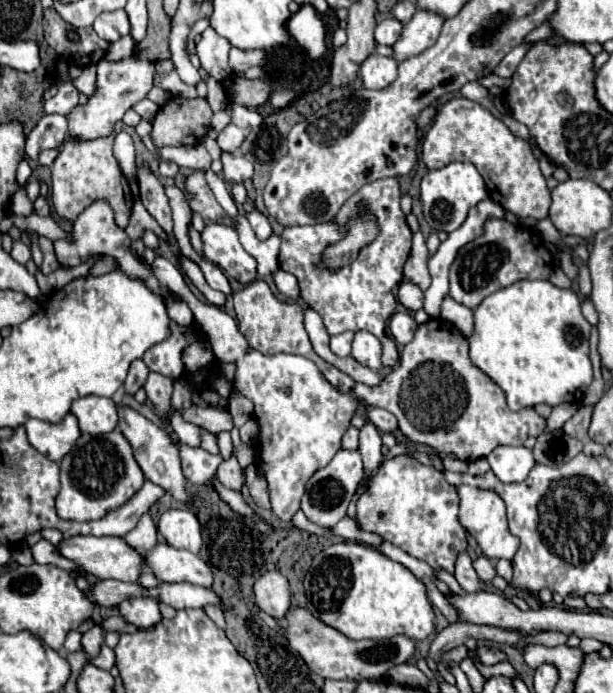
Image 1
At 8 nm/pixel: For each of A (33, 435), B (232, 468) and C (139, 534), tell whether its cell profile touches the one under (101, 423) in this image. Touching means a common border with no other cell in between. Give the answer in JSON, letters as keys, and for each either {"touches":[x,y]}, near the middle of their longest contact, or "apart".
{"A":{"touches":[76,421]},"B":"apart","C":"apart"}

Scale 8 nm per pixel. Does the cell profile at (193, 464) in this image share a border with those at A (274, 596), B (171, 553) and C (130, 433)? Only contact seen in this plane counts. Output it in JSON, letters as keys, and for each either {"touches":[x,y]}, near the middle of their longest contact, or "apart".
{"A":"apart","B":"apart","C":{"touches":[178,457]}}

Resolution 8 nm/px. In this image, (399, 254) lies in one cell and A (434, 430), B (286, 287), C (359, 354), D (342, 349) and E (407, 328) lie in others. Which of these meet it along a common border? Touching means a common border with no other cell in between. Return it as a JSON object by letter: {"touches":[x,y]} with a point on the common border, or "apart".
{"A":{"touches":[397,362]},"B":{"touches":[294,277]},"C":{"touches":[378,339]},"D":{"touches":[342,332]},"E":{"touches":[387,328]}}

